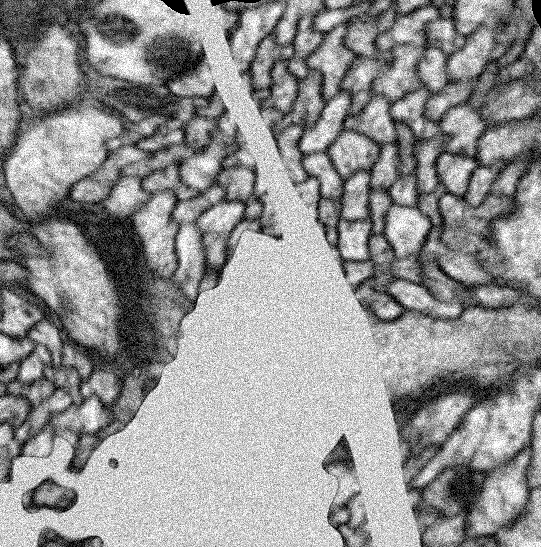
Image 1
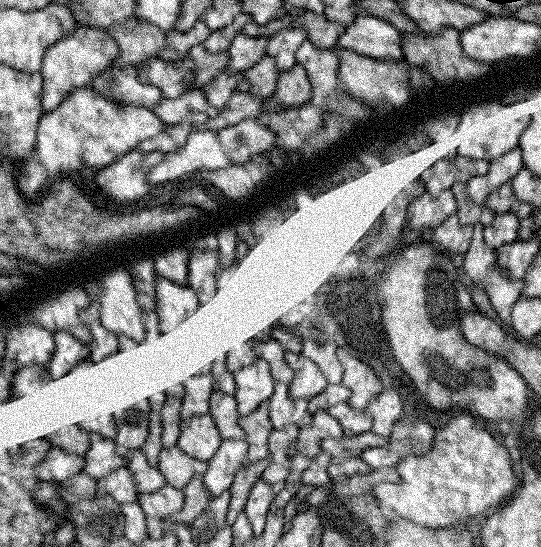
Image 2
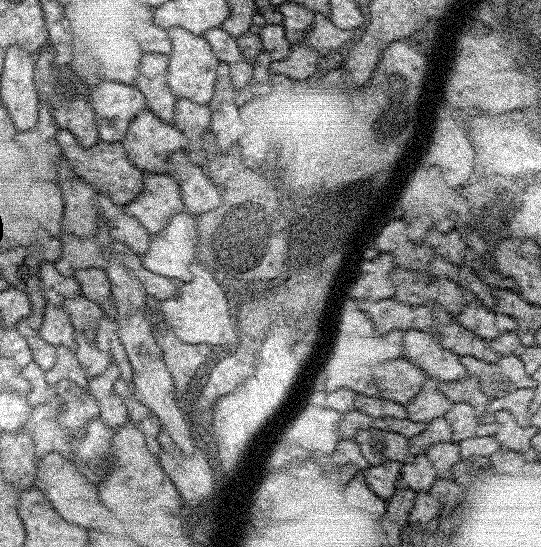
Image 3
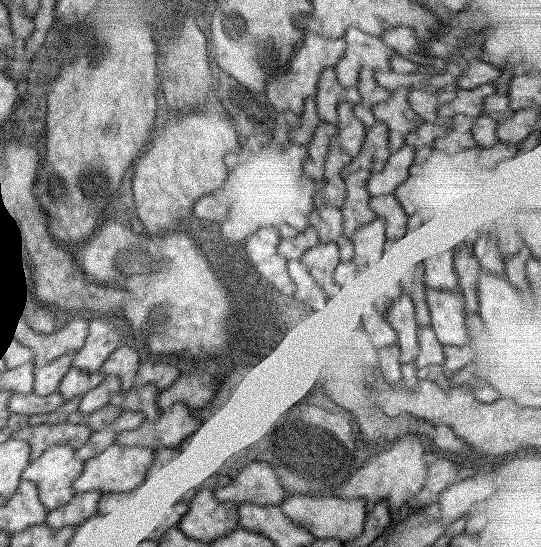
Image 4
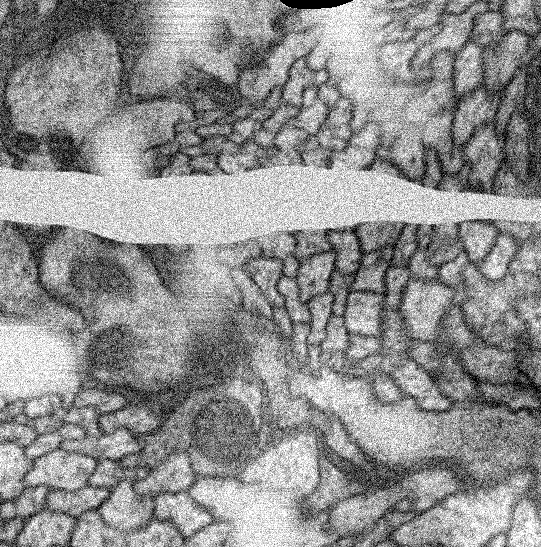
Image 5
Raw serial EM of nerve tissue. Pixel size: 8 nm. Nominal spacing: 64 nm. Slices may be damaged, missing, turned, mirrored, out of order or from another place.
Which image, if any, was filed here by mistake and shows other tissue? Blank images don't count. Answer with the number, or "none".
none

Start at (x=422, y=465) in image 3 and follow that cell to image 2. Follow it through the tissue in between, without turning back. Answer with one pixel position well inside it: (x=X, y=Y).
(x=100, y=458)

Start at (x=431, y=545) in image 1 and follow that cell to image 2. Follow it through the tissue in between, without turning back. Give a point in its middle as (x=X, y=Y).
(x=142, y=37)

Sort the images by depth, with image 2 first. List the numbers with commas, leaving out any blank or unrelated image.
2, 3, 5, 4, 1

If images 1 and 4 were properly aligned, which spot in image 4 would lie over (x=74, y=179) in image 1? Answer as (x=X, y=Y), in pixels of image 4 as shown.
(x=199, y=192)

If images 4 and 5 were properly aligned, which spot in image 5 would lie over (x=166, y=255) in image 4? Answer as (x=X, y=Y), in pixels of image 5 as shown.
(x=118, y=266)

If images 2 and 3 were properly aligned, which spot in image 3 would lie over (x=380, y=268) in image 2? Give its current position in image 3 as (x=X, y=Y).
(x=287, y=202)

